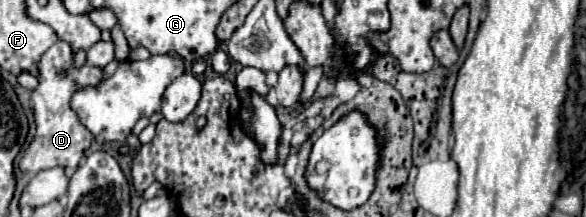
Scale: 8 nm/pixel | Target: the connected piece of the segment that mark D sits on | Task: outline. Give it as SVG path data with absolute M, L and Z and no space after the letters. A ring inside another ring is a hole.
M56 41L46 53L44 59L40 61L40 85L32 93L34 101L34 119L36 119L36 137L26 149L20 169L24 173L38 173L42 169L50 167L78 167L82 155L92 147L92 135L86 127L82 127L70 109L70 97L76 91L76 87L86 87L86 85L96 85L102 81L104 71L100 67L84 63L82 67L74 65L74 49L66 41ZM64 73L64 75L60 75Z

